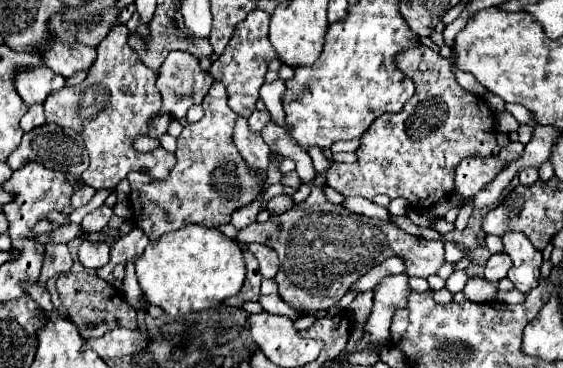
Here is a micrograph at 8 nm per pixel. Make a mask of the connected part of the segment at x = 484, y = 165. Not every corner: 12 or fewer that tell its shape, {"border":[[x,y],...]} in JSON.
{"border":[[473,156],[457,166],[455,194],[475,196],[509,162]]}

